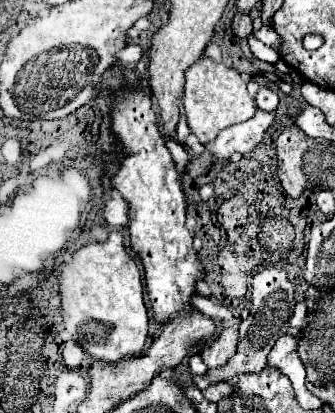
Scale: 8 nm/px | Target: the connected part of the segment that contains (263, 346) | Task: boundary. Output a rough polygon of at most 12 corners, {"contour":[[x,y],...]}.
{"contour":[[286,270],[252,276],[238,352],[208,384],[260,372],[296,304]]}

